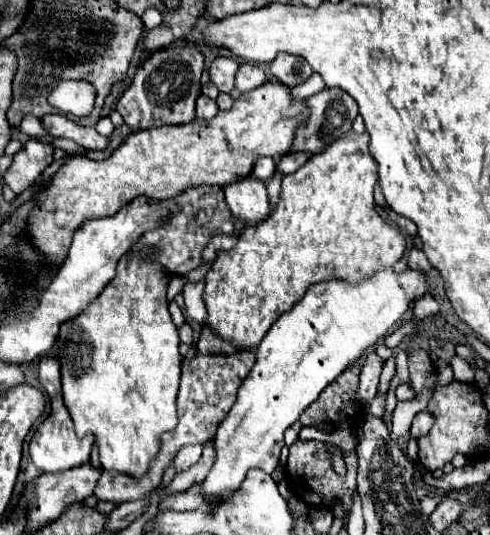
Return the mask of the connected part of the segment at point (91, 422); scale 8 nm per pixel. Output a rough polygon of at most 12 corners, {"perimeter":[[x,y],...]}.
{"perimeter":[[128,253],[58,335],[102,469],[140,481],[178,423],[166,269]]}

